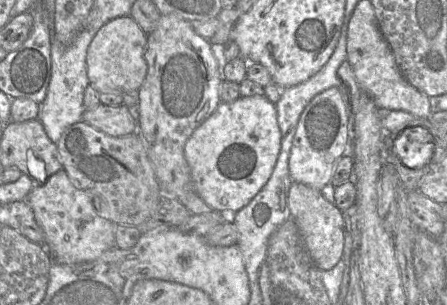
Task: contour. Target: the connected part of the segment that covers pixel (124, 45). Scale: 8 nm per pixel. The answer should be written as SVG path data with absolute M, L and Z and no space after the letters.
M119 16L106 22L93 37L86 55L90 84L100 93L124 95L137 91L147 74L144 58L147 34L130 16Z

